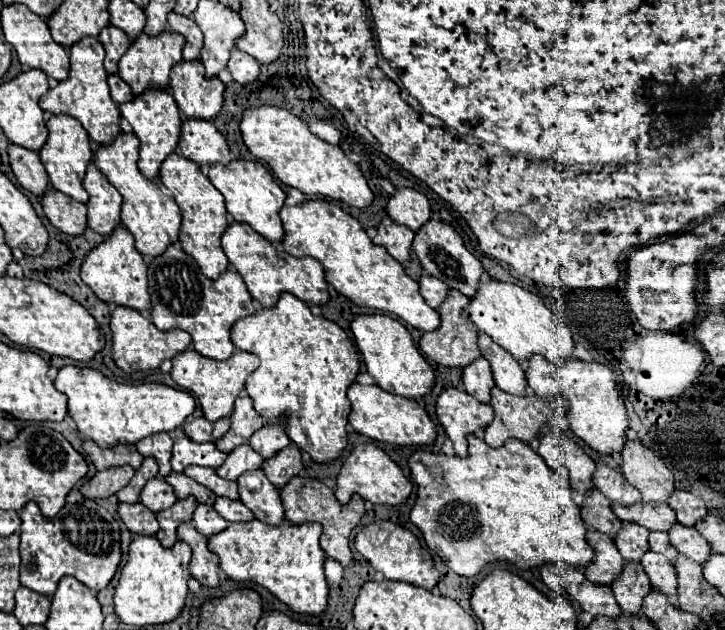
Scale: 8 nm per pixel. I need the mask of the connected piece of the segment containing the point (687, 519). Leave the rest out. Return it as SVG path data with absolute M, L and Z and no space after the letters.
M674 490L668 498L668 504L676 510L676 516L682 520L682 524L696 524L696 520L708 512L704 500L688 490Z

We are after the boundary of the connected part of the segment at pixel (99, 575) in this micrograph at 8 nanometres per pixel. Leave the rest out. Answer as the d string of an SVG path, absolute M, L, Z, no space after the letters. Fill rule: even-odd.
M94 500L64 504L64 508L54 518L44 518L36 502L28 502L20 510L22 520L22 566L20 582L22 586L52 596L58 588L62 576L74 576L84 582L90 590L102 590L114 576L120 564L120 528L118 520Z

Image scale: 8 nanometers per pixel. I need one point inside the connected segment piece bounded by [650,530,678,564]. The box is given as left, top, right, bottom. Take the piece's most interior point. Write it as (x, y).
(659, 542)

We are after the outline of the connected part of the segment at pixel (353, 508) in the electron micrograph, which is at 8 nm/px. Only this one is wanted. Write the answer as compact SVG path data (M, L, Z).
M296 476L284 488L280 488L280 496L282 496L282 504L286 508L286 520L288 522L292 522L292 524L320 522L324 526L320 546L326 552L326 556L338 560L342 566L352 564L354 558L352 558L348 536L352 534L352 530L356 528L356 524L360 522L360 518L364 514L364 500L358 494L352 496L348 504L340 504L334 496L334 490L324 486L320 480L308 478L308 476Z

